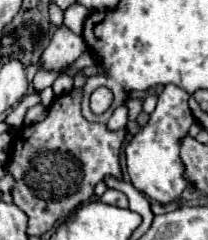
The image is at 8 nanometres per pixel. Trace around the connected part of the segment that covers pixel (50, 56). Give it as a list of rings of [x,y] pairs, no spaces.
[[[58,26],[52,36],[50,46],[42,54],[42,66],[48,70],[66,70],[82,52],[86,50],[86,42],[82,36],[76,36],[68,26]]]

